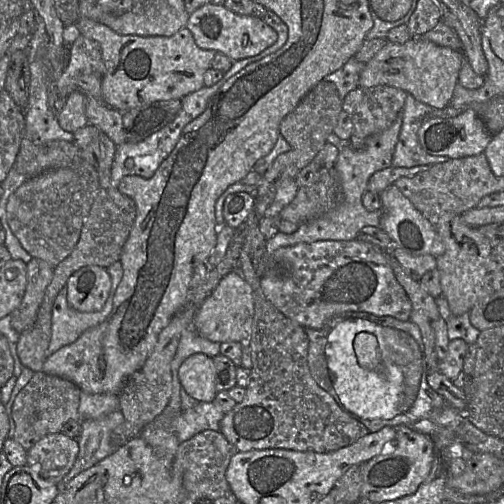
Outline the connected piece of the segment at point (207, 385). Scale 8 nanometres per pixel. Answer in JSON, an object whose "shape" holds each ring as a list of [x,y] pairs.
{"shape":[[[195,353],[186,358],[178,370],[182,388],[198,402],[213,402],[215,388],[215,364],[213,358]]]}

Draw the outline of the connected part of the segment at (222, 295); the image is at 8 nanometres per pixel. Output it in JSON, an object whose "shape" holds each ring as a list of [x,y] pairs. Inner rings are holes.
{"shape":[[[231,271],[218,283],[214,291],[198,307],[193,321],[193,329],[207,340],[224,343],[229,341],[245,343],[251,333],[254,316],[254,298],[250,284]]]}

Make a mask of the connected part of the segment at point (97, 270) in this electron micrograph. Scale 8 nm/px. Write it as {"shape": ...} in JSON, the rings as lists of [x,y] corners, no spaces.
{"shape":[[[88,265],[72,274],[67,283],[67,301],[80,312],[100,311],[109,296],[112,279],[107,268]]]}

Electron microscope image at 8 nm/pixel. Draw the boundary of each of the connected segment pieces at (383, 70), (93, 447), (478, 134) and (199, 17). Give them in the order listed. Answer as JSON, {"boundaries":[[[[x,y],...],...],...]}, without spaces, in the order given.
{"boundaries":[[[[413,37],[403,44],[388,42],[365,64],[359,87],[393,86],[422,103],[441,109],[448,106],[452,98],[464,59],[462,51],[439,46],[421,37]]],[[[119,409],[99,419],[81,421],[82,430],[77,437],[79,453],[74,466],[63,480],[70,481],[116,452],[120,447],[112,444],[111,432],[123,422],[124,416]]],[[[467,109],[452,118],[430,118],[424,121],[418,130],[418,141],[426,152],[449,158],[462,158],[483,153],[491,137],[484,122],[472,109]]],[[[206,4],[198,8],[189,15],[186,28],[192,33],[199,48],[221,52],[233,62],[256,56],[273,45],[278,38],[277,32],[263,19],[239,15],[224,5]]]]}

